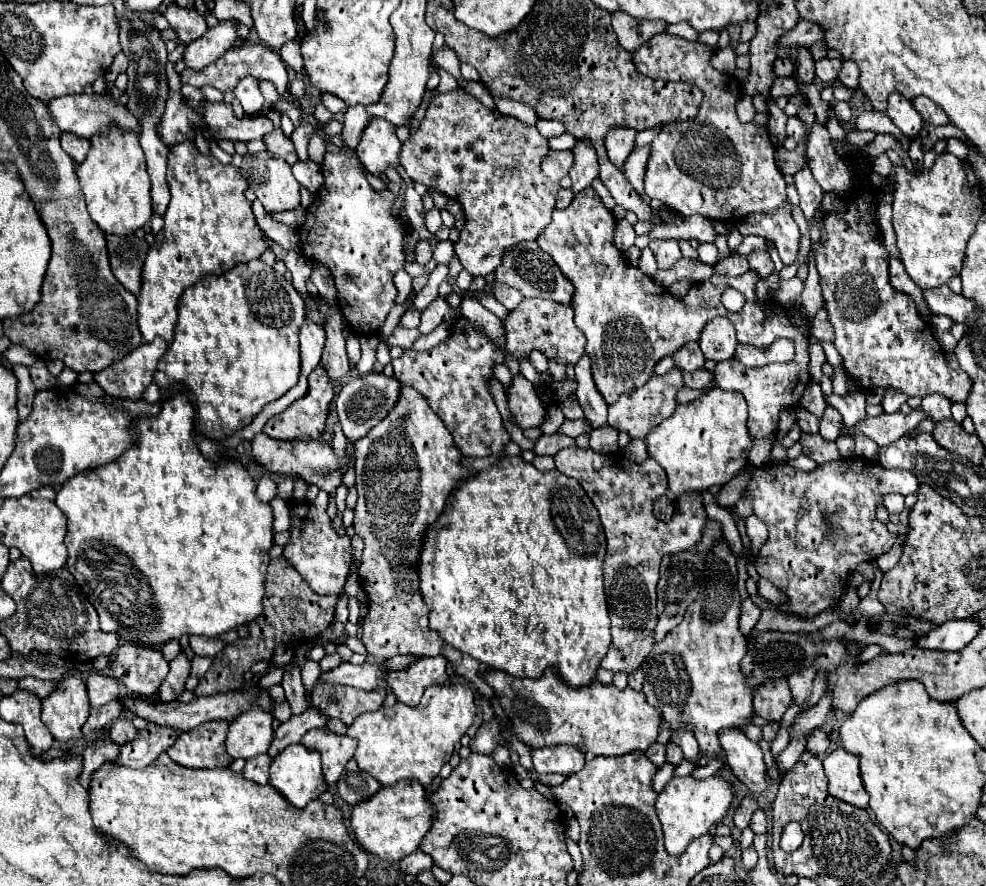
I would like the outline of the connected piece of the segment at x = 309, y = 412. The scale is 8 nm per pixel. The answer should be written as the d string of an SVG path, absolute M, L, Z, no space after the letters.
M322 366L314 368L308 376L308 392L300 400L292 402L282 414L270 418L264 426L264 434L276 440L302 440L302 442L320 438L326 428L326 418L328 418L328 408L330 408L332 398L334 398L334 386L330 384L326 370Z

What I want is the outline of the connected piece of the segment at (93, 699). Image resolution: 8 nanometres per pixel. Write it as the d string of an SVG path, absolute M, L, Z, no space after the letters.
M92 672L86 680L86 690L88 690L88 698L90 698L90 706L98 708L108 704L110 700L118 700L120 692L118 692L118 682L110 676Z

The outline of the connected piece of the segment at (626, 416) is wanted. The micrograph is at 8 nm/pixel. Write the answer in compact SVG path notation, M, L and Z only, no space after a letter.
M678 368L670 370L664 376L652 376L646 386L642 386L642 388L638 388L634 392L622 394L616 404L608 406L608 422L606 424L612 426L612 428L616 428L618 432L626 432L632 440L636 440L636 438L644 440L654 426L658 426L662 420L666 420L666 418L672 416L672 412L678 406L676 394L678 394L678 390L682 386L684 386L682 372Z

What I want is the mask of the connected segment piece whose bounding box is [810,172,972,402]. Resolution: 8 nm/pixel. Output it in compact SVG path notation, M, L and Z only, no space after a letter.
M864 172L862 178L860 176L854 176L854 184L852 184L852 192L844 198L844 212L830 212L824 216L824 228L826 228L826 242L814 242L810 246L812 254L814 254L814 260L816 260L816 268L818 268L818 274L820 274L820 288L822 288L822 296L824 296L824 302L826 302L826 312L828 312L828 320L834 328L834 346L838 350L838 354L842 356L842 364L844 364L844 370L858 382L858 386L864 390L864 392L872 392L876 388L894 388L894 390L900 390L900 392L906 392L908 396L928 396L928 394L944 394L946 398L950 398L952 402L966 402L968 394L970 394L970 376L966 376L966 372L962 372L960 368L958 370L952 370L944 358L944 352L938 344L938 340L934 338L932 334L932 328L928 322L924 322L916 310L916 302L904 294L904 292L898 292L890 286L888 282L888 250L884 248L882 240L880 240L880 228L876 224L876 188L874 184L870 182L870 172Z

